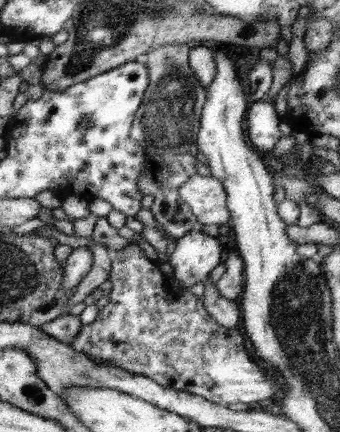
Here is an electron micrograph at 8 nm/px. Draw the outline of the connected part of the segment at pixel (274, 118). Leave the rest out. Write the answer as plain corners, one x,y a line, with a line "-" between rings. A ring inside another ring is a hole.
257,101
247,111
247,135
253,147
259,151
272,151
279,141
281,131
280,122
284,120
275,110
275,103
271,101

